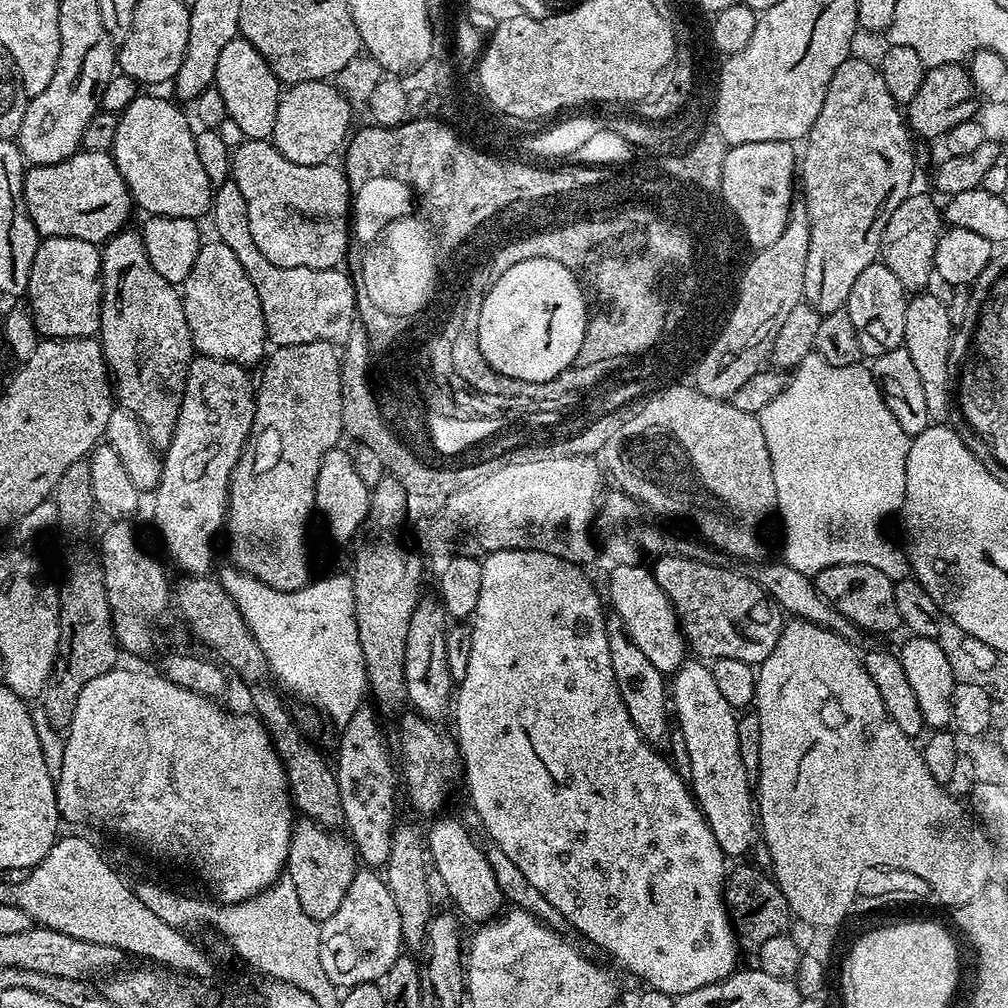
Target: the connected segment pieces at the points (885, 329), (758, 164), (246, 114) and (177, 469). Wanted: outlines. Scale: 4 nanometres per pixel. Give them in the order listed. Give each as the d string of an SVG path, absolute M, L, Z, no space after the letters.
M877 262L866 266L866 270L858 274L857 280L854 281L854 290L850 290L846 310L850 314L850 322L854 322L854 330L858 330L858 342L862 342L865 357L875 358L903 345L908 302L909 297L906 295L905 288L883 263Z
M786 140L746 142L731 145L725 154L720 195L726 208L736 215L743 239L753 249L770 246L786 230L788 211L794 203L792 179L798 176L798 152L792 148Z
M237 36L226 44L221 57L218 58L214 86L222 94L223 104L228 112L227 117L233 120L243 137L254 140L271 137L282 86L270 71L268 63L254 50L248 40Z
M193 357L184 381L182 406L179 410L175 433L171 446L165 449L160 469L160 481L152 498L152 514L159 534L164 538L164 546L171 558L192 576L204 576L212 564L212 540L216 532L223 529L227 519L229 486L233 470L248 440L253 426L256 409L255 385L250 380L249 371L239 364L212 357Z

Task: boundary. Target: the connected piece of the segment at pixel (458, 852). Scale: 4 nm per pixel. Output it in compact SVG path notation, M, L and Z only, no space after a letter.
M437 819L429 832L426 832L426 852L430 857L431 867L436 868L436 872L440 875L440 880L444 883L444 888L448 891L450 899L456 903L456 908L468 920L480 920L476 922L487 922L495 920L501 915L502 909L505 907L506 901L502 890L498 888L498 881L494 878L494 870L490 870L490 862L486 858L484 848L476 845L476 840L471 831L465 828L459 819L456 820L440 820Z

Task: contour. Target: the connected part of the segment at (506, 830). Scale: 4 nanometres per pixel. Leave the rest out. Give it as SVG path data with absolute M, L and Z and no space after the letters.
M503 548L497 552L489 552L483 557L480 569L482 570L482 586L478 594L478 606L470 617L470 627L472 629L470 662L466 666L466 678L458 681L458 691L454 696L454 720L456 716L456 732L454 731L454 736L460 745L462 780L463 783L468 783L468 796L472 799L469 800L470 807L478 814L480 828L483 831L488 831L489 837L487 839L491 843L498 845L502 850L502 854L506 854L506 858L510 858L510 862L514 862L514 866L518 866L518 870L522 870L522 874L526 874L527 880L539 890L542 898L546 898L546 902L550 902L550 906L554 906L554 910L558 910L558 914L562 914L567 918L577 933L581 932L590 943L597 944L604 952L609 952L626 971L633 972L640 980L645 980L645 985L648 988L656 988L659 992L664 992L668 996L675 998L686 994L690 990L698 990L702 986L720 983L721 980L731 976L738 968L738 964L736 964L738 937L736 929L732 927L732 920L728 917L728 908L724 905L724 878L726 875L724 863L726 863L726 857L723 850L718 846L718 838L714 838L714 834L706 822L703 810L696 803L689 781L685 777L683 780L676 773L675 766L664 757L665 753L663 751L651 748L644 741L642 734L638 734L638 726L634 726L634 722L630 722L630 714L626 714L626 702L622 702L622 694L618 694L618 682L614 682L614 666L610 663L610 642L606 638L606 604L602 599L601 593L599 596L596 593L595 586L584 577L585 569L583 567L568 564L565 560L560 560L556 556L551 556L545 552L536 552L532 548Z

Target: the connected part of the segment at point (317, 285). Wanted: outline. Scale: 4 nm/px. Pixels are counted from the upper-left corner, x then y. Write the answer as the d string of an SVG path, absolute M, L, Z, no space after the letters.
M231 178L215 189L210 217L218 240L234 250L235 257L245 267L250 282L261 299L267 339L276 346L294 346L306 342L330 342L339 345L357 327L356 292L352 277L339 267L287 268L274 266L254 246L250 234L250 218L246 214L246 198Z

